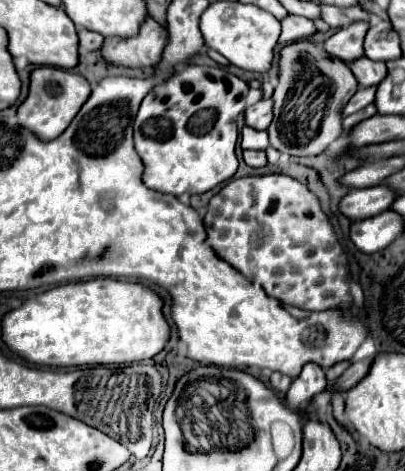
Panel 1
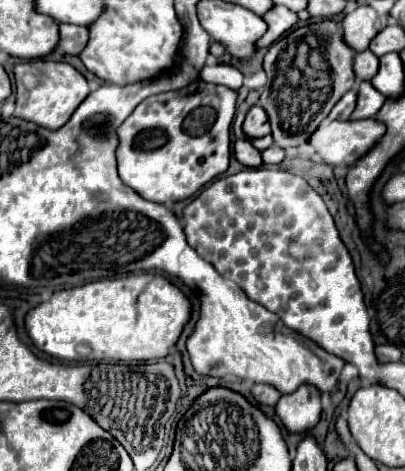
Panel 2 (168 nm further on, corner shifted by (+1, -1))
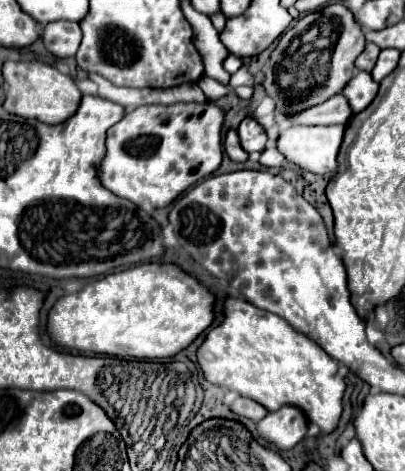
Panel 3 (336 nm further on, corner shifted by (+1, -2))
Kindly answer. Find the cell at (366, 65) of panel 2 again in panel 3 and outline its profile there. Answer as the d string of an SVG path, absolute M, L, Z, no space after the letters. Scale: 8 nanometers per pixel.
M368 43L366 49L358 55L358 59L356 59L356 67L358 67L360 71L368 71L368 73L370 73L372 67L376 65L378 53L380 53L380 47L374 45L374 43Z

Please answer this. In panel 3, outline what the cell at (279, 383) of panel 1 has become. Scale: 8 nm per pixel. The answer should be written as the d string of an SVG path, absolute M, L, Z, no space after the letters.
M238 397L232 403L232 411L240 417L248 417L248 419L254 419L254 421L260 421L268 413L258 405L258 401L250 401L250 397Z

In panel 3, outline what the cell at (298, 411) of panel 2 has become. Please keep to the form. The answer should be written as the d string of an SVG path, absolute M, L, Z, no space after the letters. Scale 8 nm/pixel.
M284 405L282 409L268 413L262 421L258 421L260 435L274 443L278 449L292 449L308 431L308 421L302 409L296 405Z

